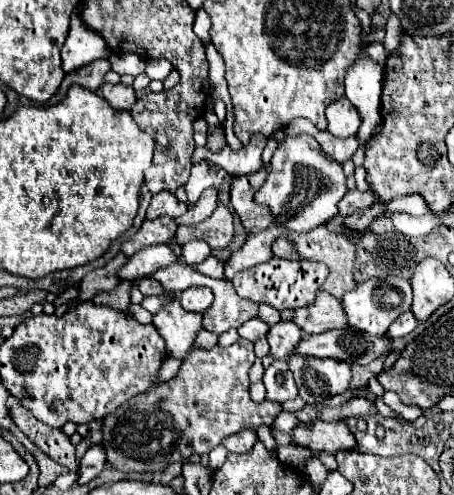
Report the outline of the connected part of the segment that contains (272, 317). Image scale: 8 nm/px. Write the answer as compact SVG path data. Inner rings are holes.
M262 304L262 306L260 306L258 318L262 318L268 326L274 326L276 322L280 322L280 314L278 314L278 310L272 308L272 306L268 306L268 304Z

